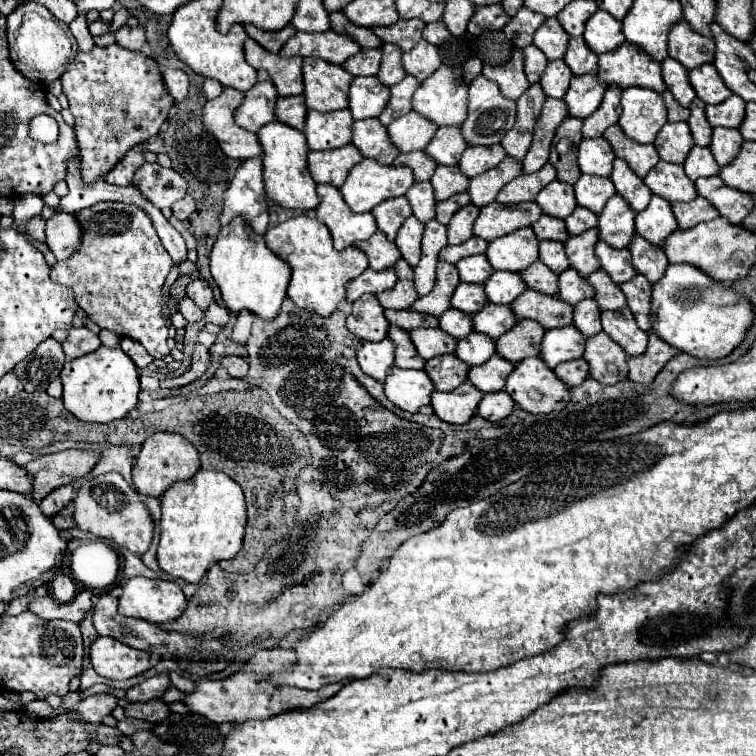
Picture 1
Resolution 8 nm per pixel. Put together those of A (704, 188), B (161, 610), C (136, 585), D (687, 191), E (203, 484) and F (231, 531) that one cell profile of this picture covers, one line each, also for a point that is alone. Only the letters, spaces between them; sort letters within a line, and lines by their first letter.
A
B C
D
E F

